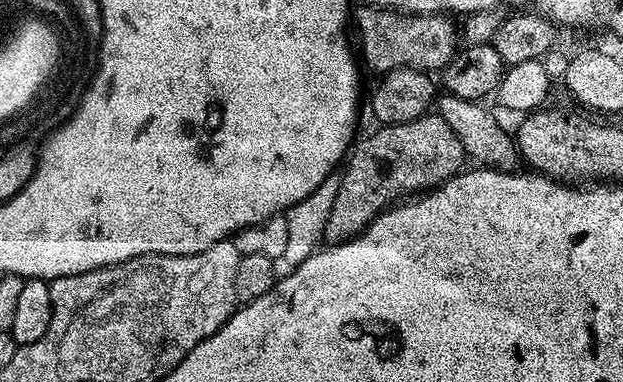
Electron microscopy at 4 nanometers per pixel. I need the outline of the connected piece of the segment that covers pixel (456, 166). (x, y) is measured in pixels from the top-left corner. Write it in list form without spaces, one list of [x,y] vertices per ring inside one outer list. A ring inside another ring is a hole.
[[[435,112],[421,114],[416,120],[408,120],[404,124],[379,125],[377,129],[367,138],[359,137],[353,143],[352,153],[345,159],[344,169],[340,174],[339,191],[336,192],[335,204],[332,205],[327,227],[324,228],[323,236],[327,243],[347,242],[350,238],[361,234],[376,215],[390,209],[399,200],[423,188],[441,186],[467,165],[468,155],[460,142],[460,137]]]

